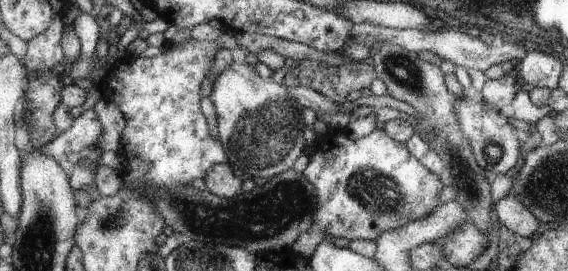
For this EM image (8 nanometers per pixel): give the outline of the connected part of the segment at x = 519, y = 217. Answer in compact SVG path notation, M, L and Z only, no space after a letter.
M517 196L503 197L496 204L496 213L499 221L509 230L519 236L533 238L541 221L523 204Z

